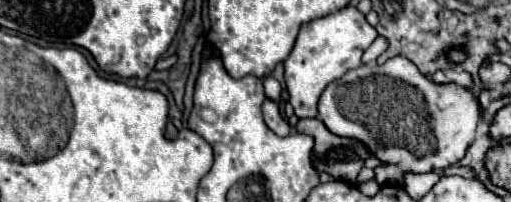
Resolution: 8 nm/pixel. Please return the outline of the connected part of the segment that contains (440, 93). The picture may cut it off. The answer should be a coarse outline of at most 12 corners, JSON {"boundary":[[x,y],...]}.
{"boundary":[[407,58],[361,64],[319,118],[387,166],[377,182],[443,170],[481,116],[461,86]]}

